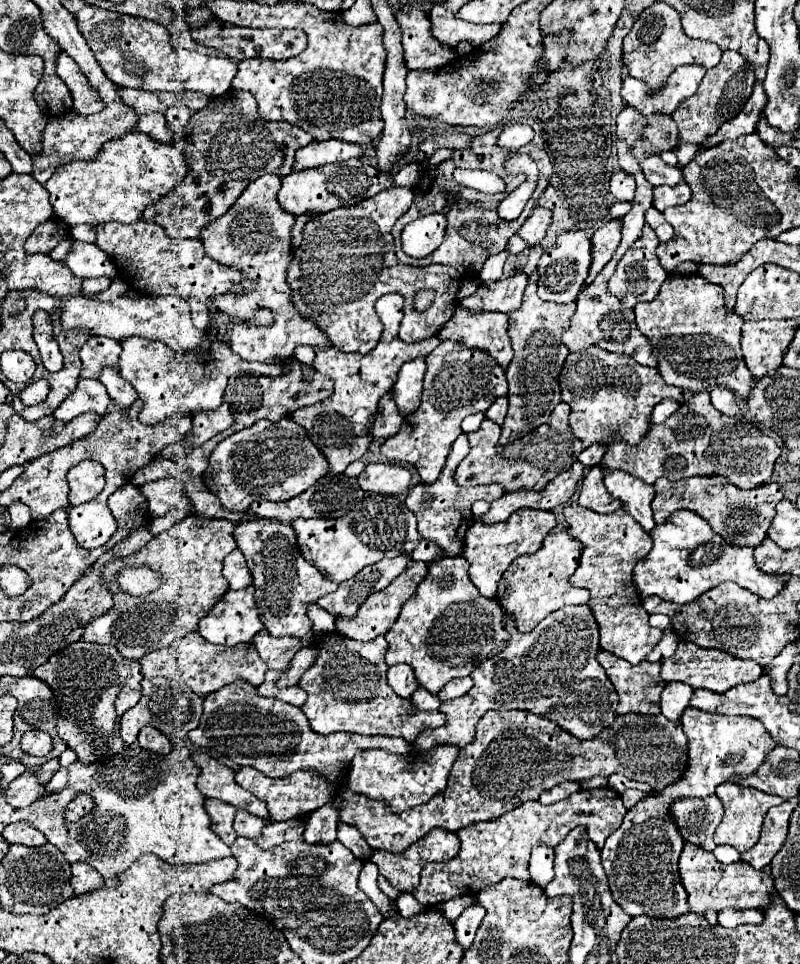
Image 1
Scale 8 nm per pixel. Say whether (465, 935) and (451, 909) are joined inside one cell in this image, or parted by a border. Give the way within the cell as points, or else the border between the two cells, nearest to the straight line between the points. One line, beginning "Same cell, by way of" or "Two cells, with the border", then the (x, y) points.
Two cells, with the border (453, 924), (460, 918), (460, 915), (464, 912), (464, 909), (466, 909), (466, 907), (472, 906), (473, 902), (476, 901)

